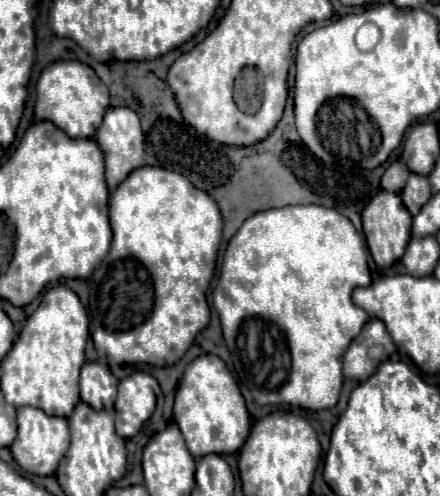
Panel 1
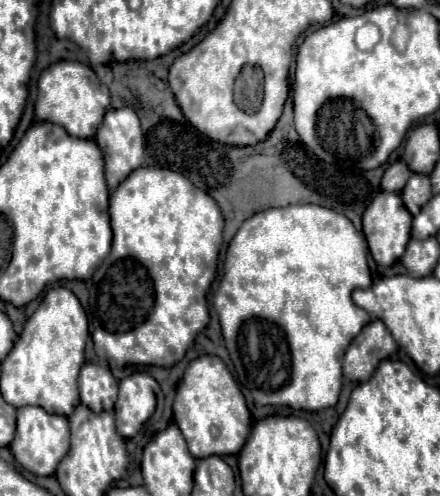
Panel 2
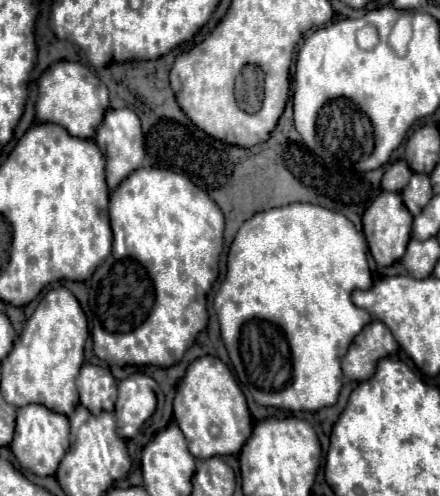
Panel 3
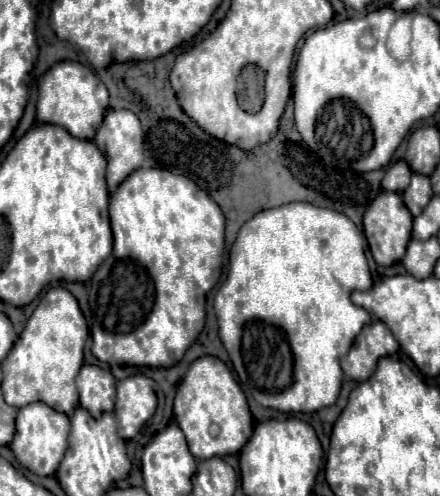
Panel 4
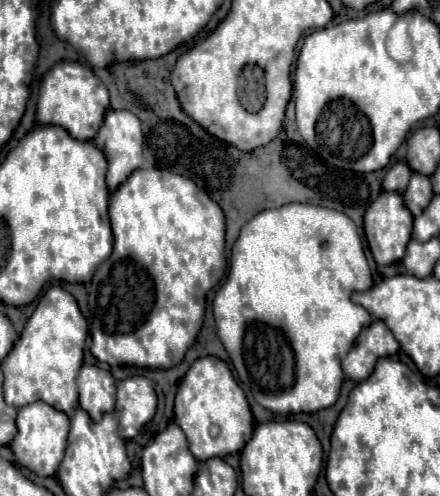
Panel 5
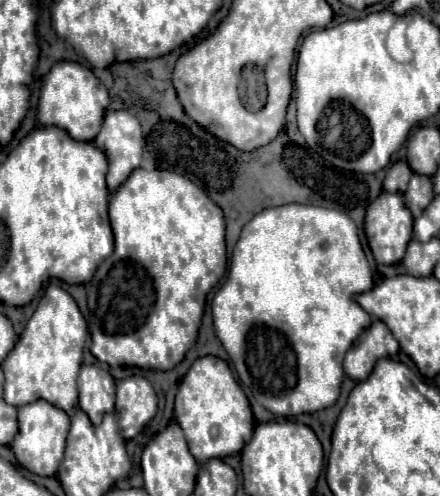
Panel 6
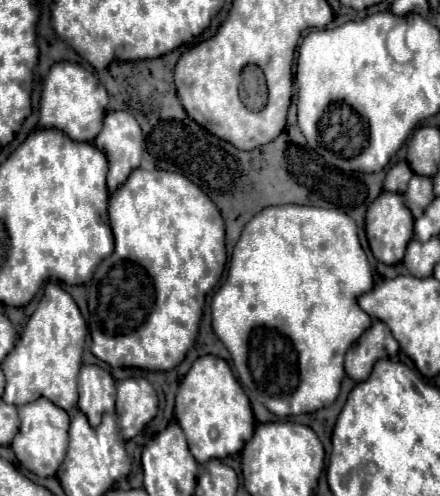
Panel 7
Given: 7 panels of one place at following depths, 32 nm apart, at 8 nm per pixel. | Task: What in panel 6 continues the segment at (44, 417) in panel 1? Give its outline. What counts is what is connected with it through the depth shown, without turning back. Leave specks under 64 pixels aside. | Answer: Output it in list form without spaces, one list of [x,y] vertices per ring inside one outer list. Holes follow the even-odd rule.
[[[36,400],[32,404],[20,406],[18,408],[18,434],[10,444],[16,454],[18,464],[38,476],[54,476],[58,470],[58,464],[64,458],[68,428],[70,428],[70,418],[66,416],[66,412],[58,410],[46,400]]]

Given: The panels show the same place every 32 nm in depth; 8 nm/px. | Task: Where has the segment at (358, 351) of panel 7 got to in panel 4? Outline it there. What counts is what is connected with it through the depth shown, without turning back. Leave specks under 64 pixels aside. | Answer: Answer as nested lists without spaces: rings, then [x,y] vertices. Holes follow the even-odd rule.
[[[374,320],[362,328],[350,352],[342,358],[342,372],[350,380],[364,382],[372,376],[378,360],[394,354],[396,350],[398,342],[394,340],[388,326],[380,320]]]

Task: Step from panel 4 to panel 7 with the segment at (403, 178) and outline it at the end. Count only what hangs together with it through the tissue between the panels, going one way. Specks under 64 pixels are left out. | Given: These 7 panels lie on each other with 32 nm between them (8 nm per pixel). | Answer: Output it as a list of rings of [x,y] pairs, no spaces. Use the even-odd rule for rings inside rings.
[[[398,162],[398,164],[394,164],[394,166],[386,172],[384,190],[386,190],[386,192],[404,194],[410,178],[412,178],[412,170],[408,168],[408,164],[406,164],[406,162]]]

